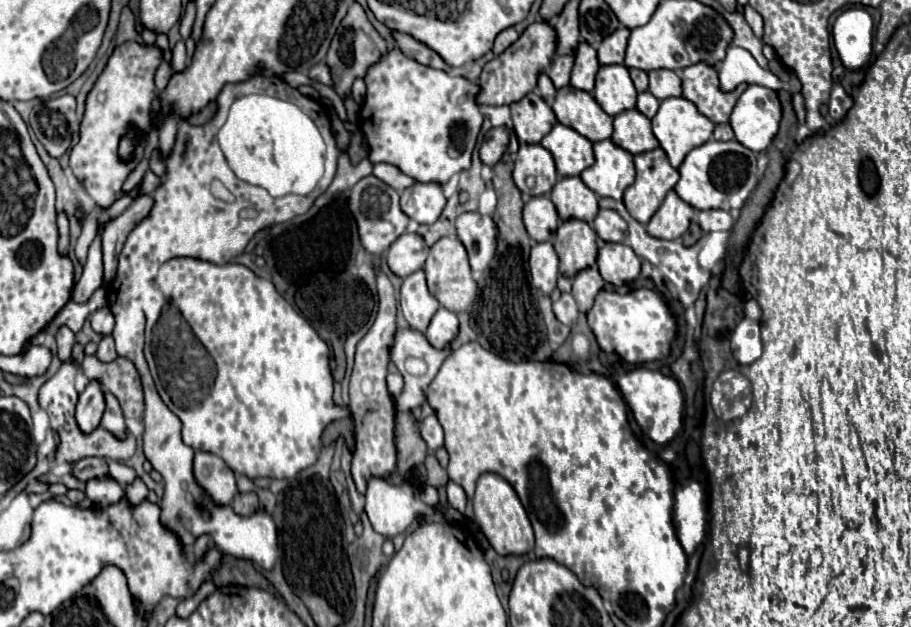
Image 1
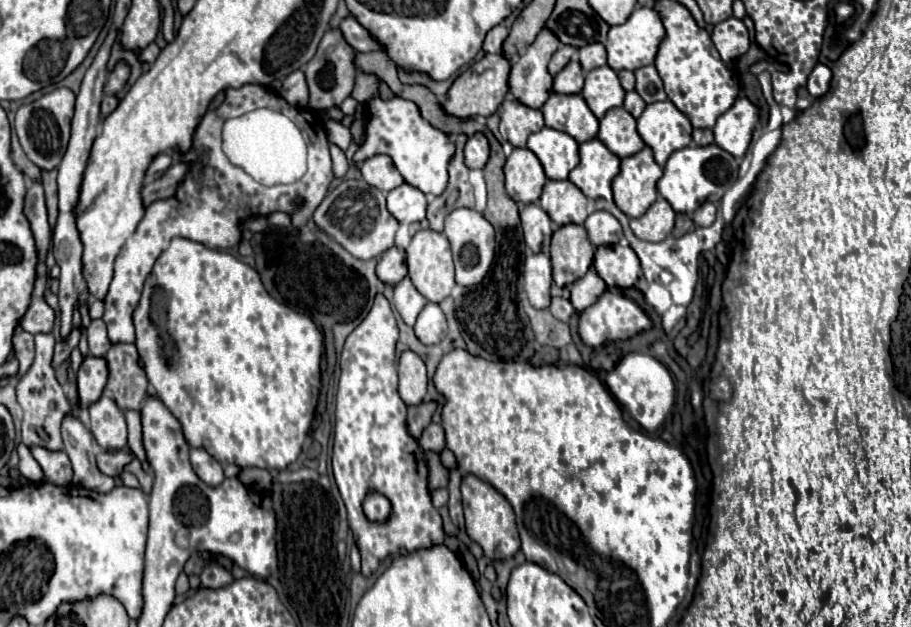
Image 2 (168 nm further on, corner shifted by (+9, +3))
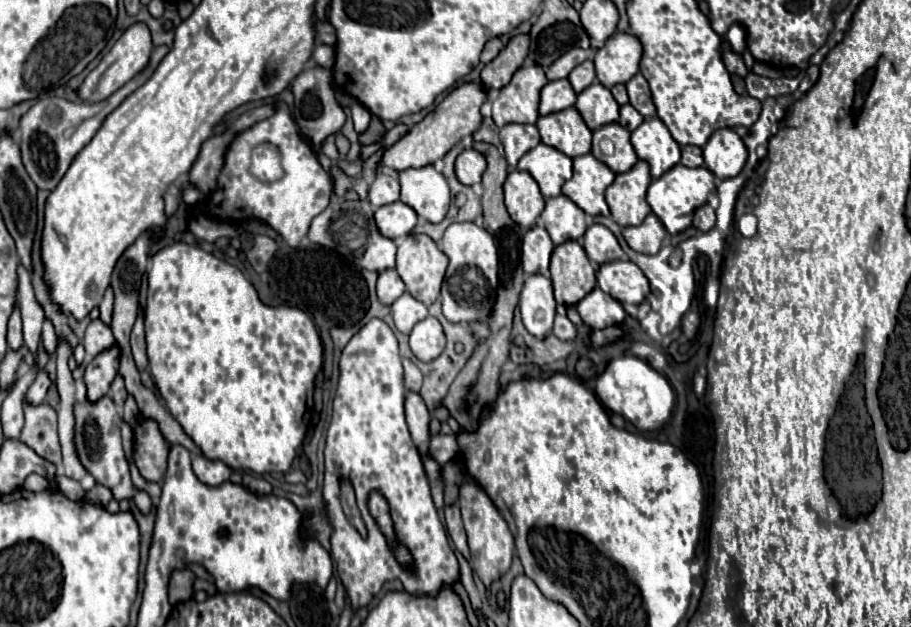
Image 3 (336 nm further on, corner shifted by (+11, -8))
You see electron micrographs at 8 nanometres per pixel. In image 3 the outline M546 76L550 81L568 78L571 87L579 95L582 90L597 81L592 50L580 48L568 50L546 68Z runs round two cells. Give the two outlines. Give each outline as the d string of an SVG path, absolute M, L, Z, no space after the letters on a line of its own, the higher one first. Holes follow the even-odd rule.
M571 49L567 53L562 54L553 64L546 68L546 76L550 81L568 78L575 66L584 62L584 60L592 58L592 50L590 49Z
M592 58L584 60L583 63L575 66L569 74L568 80L578 95L582 90L585 90L585 88L591 85L591 83L596 82L596 70Z

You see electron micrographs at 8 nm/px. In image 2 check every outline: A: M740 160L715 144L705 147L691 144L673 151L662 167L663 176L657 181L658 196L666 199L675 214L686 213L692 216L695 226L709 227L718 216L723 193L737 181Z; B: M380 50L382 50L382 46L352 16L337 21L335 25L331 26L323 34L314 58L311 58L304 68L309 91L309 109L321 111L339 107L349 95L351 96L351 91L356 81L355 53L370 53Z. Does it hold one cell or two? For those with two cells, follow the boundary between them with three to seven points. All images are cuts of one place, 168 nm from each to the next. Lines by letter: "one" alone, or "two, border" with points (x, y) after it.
A: two, border (718, 204), (712, 201), (705, 201), (692, 215)
B: two, border (336, 24), (341, 31), (342, 37), (356, 52)

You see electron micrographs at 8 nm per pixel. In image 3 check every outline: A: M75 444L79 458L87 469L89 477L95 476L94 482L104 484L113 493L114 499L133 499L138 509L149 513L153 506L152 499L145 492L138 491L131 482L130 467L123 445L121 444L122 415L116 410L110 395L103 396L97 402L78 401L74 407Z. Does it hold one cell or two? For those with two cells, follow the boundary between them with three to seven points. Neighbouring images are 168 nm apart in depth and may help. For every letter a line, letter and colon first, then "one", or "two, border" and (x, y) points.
A: one

